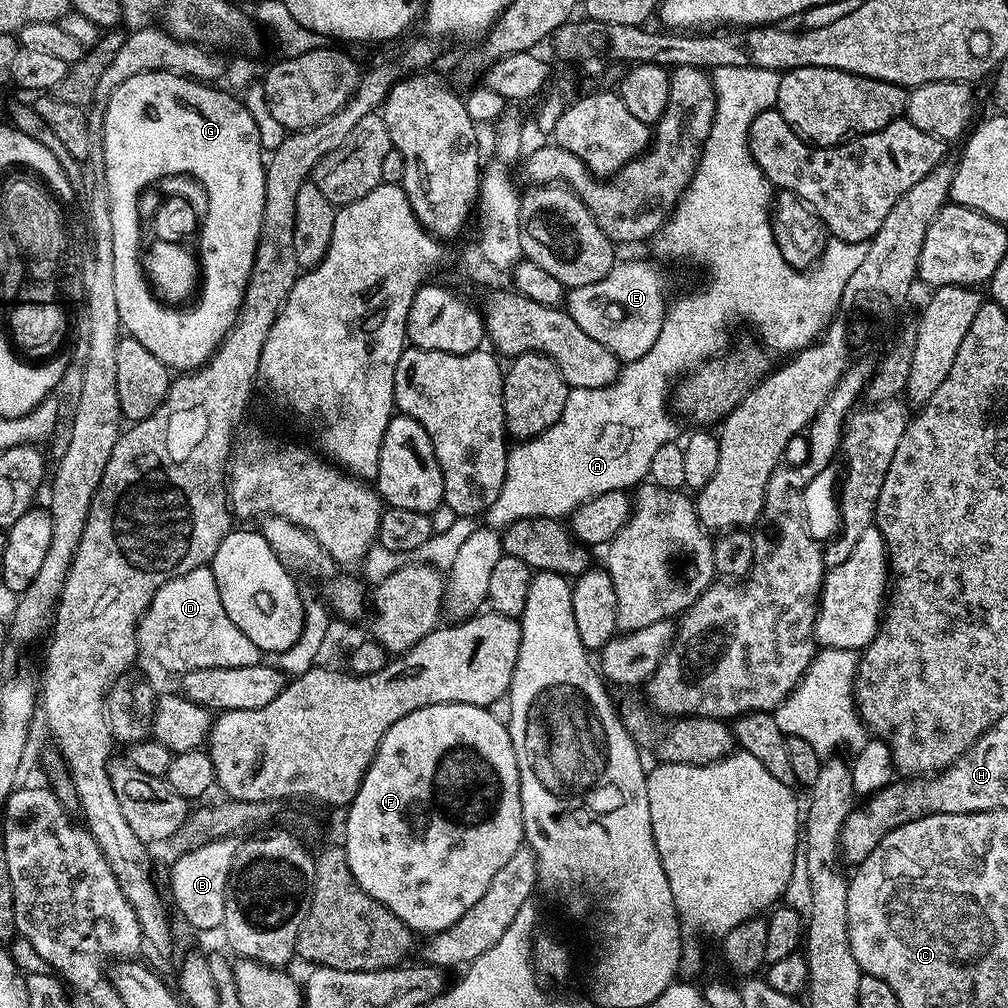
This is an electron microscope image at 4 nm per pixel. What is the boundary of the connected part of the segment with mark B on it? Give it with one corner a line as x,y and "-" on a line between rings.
235,839
211,840
197,848
189,848
179,853
180,857
168,872
168,888
184,920
200,932
212,932
221,927
226,910
226,886
238,844

